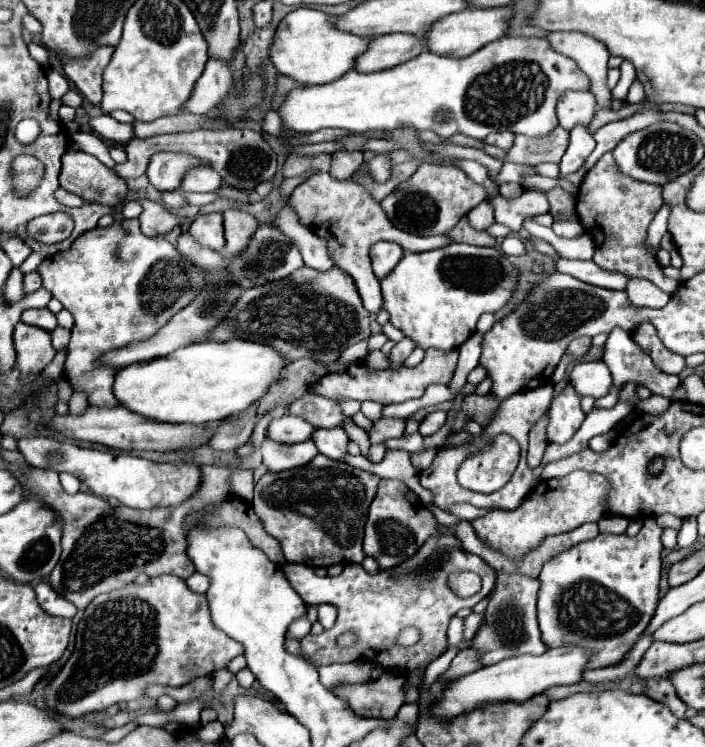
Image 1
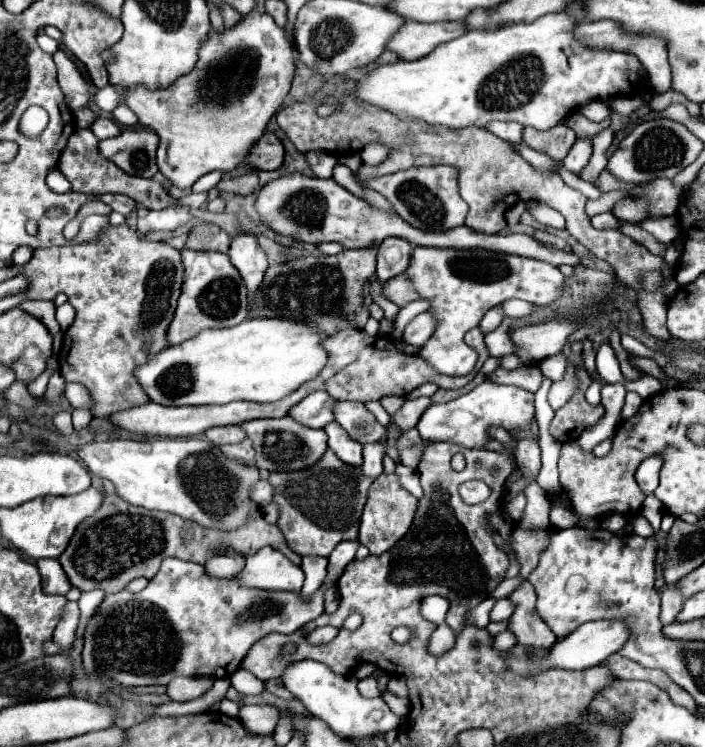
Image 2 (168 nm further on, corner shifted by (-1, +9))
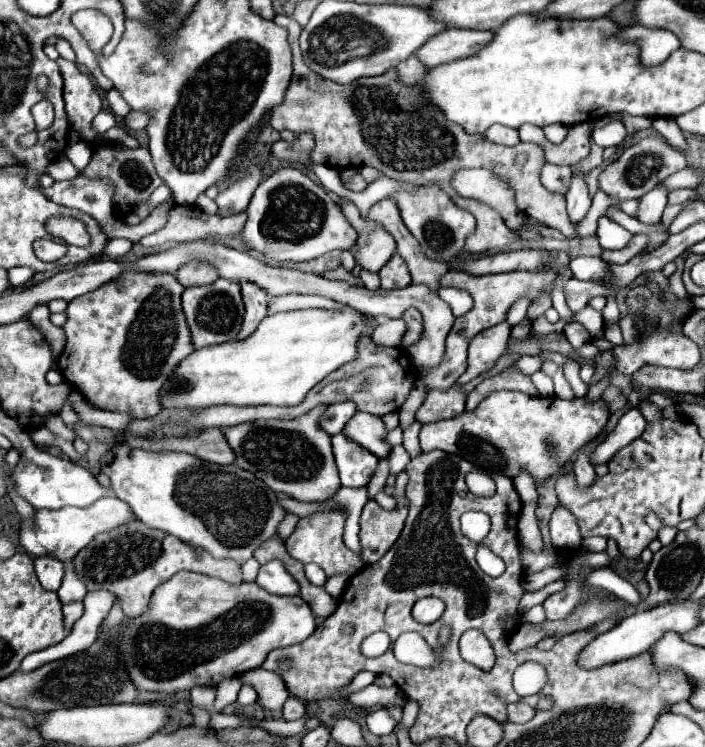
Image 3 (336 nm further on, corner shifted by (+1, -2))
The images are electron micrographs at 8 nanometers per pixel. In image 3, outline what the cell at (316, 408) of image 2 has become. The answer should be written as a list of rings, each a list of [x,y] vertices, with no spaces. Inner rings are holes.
[[[352,402],[326,406],[324,414],[320,416],[320,428],[324,428],[324,432],[330,432],[330,436],[340,434],[344,424],[352,418],[354,412],[356,412],[356,406]]]

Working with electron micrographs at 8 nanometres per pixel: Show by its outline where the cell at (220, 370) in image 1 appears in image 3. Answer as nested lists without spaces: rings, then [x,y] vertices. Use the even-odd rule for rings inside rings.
[[[352,308],[342,312],[334,310],[296,310],[296,312],[278,312],[266,316],[258,330],[244,340],[232,340],[224,344],[214,344],[208,348],[194,350],[184,358],[174,374],[164,382],[160,390],[162,408],[210,408],[210,406],[294,406],[304,400],[304,396],[330,372],[342,364],[356,358],[356,342],[366,330],[364,318]]]

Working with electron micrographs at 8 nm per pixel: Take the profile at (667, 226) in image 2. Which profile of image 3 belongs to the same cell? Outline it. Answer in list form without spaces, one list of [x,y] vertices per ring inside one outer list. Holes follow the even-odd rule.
[[[602,216],[598,220],[598,232],[596,232],[598,240],[600,240],[600,246],[604,250],[620,250],[624,248],[630,240],[632,240],[632,232],[628,232],[626,228],[622,228],[620,224],[612,222],[610,218]]]

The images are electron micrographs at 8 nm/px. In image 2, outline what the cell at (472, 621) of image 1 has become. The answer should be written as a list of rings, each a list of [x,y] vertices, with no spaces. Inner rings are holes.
[[[500,599],[492,609],[492,621],[506,621],[514,613],[514,603],[508,599]]]

